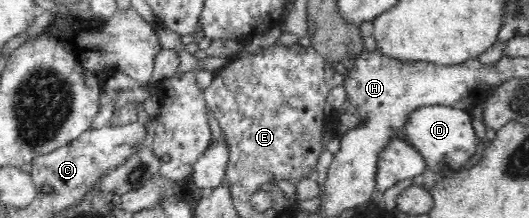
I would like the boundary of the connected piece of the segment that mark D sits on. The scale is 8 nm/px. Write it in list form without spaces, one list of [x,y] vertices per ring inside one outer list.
[[[450,106],[420,107],[416,109],[404,131],[404,140],[416,146],[428,162],[428,169],[437,171],[460,171],[478,149],[478,135],[470,113]]]

